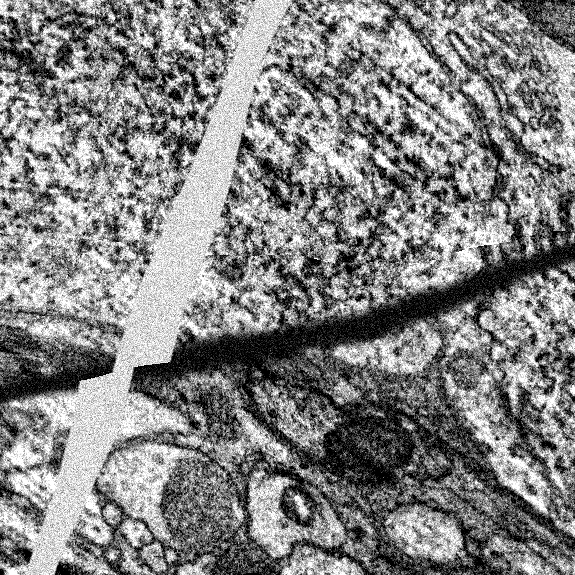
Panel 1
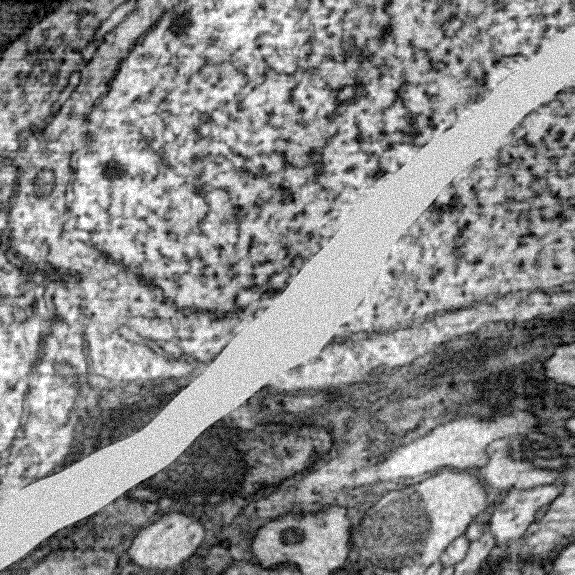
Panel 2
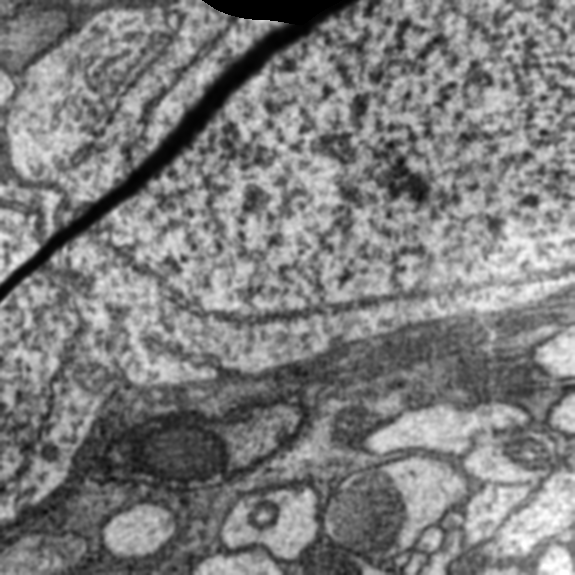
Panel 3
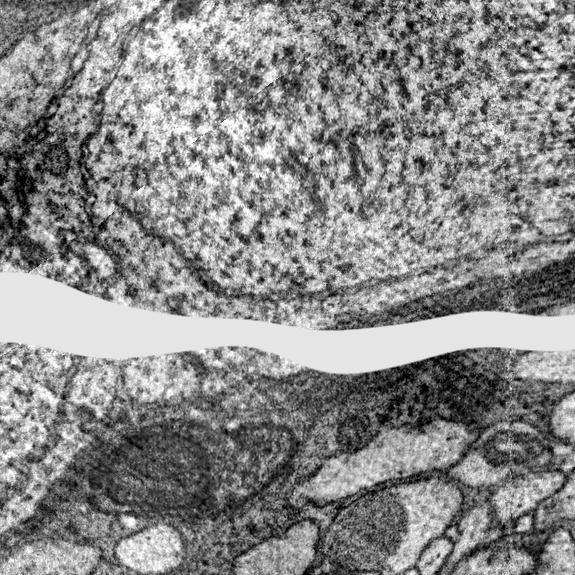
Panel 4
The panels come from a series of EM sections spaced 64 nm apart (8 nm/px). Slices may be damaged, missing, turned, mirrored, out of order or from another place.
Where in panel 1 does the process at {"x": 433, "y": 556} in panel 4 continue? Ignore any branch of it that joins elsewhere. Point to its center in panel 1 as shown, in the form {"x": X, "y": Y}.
{"x": 134, "y": 533}

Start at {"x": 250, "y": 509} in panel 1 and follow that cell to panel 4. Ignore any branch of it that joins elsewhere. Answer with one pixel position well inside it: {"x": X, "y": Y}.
{"x": 284, "y": 561}

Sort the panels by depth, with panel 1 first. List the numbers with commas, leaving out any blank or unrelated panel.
1, 3, 2, 4

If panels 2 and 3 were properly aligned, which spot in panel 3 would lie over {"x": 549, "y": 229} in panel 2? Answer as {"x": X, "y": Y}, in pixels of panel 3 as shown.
{"x": 519, "y": 215}

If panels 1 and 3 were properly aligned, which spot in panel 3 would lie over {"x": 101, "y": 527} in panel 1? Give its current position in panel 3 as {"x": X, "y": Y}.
{"x": 465, "y": 532}

